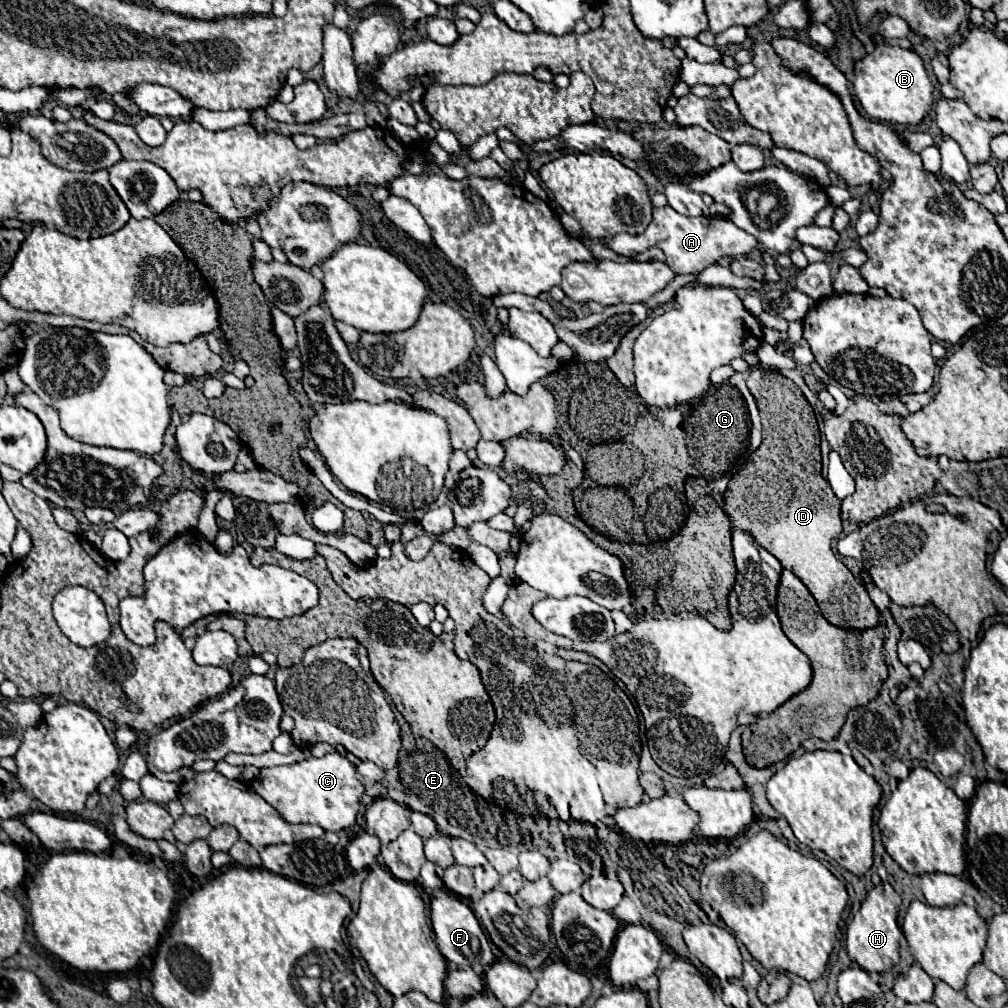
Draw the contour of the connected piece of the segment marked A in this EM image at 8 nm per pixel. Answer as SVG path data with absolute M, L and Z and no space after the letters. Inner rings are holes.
M666 205L660 209L654 209L654 219L642 235L620 233L608 241L604 239L602 245L610 247L622 255L638 255L650 247L660 247L666 253L668 267L672 267L672 271L676 271L676 275L682 275L682 273L700 273L704 267L714 265L724 257L746 255L754 247L758 247L760 243L752 235L748 235L746 231L738 229L730 219L686 217L686 215L680 215L672 207Z

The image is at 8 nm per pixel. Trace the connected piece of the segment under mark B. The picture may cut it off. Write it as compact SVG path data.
M876 45L872 53L856 61L854 73L854 93L872 119L894 121L898 125L910 127L918 125L930 111L930 95L934 93L934 85L918 53L902 47Z

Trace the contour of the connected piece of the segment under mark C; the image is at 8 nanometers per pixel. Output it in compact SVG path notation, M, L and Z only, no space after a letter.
M338 751L326 753L324 757L304 759L292 765L263 768L252 781L254 791L266 799L288 823L314 823L324 831L342 831L356 823L360 809L360 797L364 795L364 785L356 779L354 765Z

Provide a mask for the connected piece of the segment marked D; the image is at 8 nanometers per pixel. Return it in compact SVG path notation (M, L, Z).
M752 369L746 379L762 417L762 445L728 481L724 511L734 529L748 531L756 543L776 555L814 595L820 613L842 629L868 629L880 621L878 609L864 585L832 553L832 539L840 535L840 499L820 475L820 431L814 409L796 383L772 369Z

